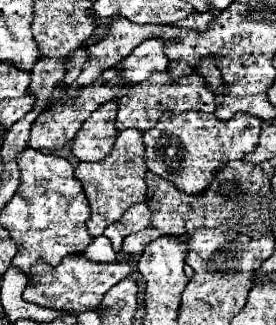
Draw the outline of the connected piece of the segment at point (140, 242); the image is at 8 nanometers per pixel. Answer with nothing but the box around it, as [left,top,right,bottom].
[122,227,162,255]

